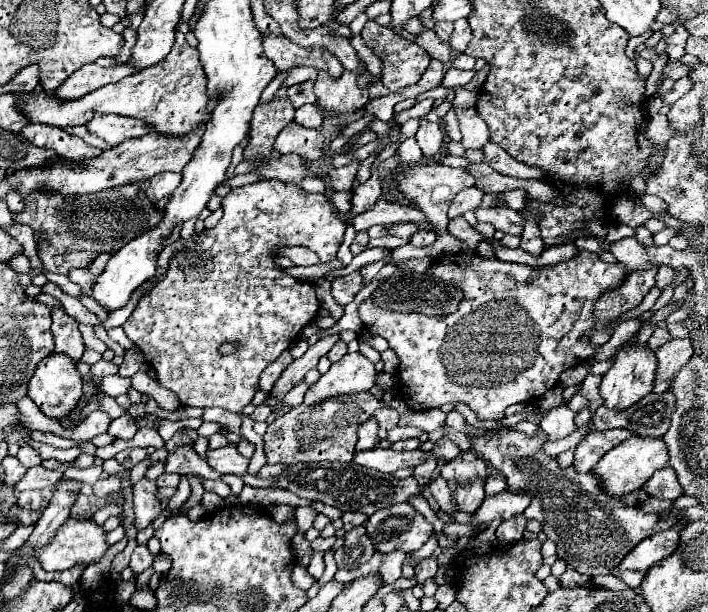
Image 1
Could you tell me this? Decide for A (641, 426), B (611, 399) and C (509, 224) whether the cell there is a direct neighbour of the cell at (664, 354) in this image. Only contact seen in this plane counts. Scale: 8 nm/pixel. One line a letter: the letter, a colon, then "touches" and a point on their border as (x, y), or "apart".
A: touches (660, 392)
B: touches (655, 371)
C: apart

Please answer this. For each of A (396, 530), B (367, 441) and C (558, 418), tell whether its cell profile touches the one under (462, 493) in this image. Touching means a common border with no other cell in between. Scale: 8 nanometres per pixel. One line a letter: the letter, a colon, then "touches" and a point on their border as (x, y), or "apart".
A: apart
B: apart
C: apart

